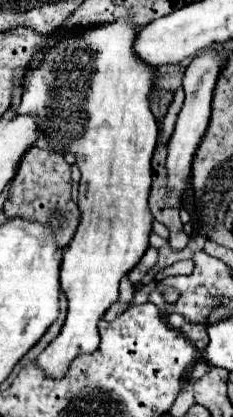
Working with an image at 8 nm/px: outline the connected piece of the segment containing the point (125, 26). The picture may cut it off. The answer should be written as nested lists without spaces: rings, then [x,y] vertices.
[[[117,21],[113,25],[101,25],[101,27],[93,27],[87,31],[77,31],[73,33],[73,37],[55,37],[55,47],[49,49],[43,57],[43,61],[29,73],[27,83],[23,87],[23,99],[21,105],[17,107],[19,115],[25,113],[35,113],[37,121],[39,121],[39,133],[41,137],[53,147],[53,151],[57,153],[73,153],[75,155],[75,165],[81,171],[81,185],[79,185],[79,197],[77,197],[77,205],[81,211],[81,223],[79,229],[71,241],[71,245],[63,251],[63,261],[61,261],[61,289],[67,297],[67,319],[63,323],[61,333],[45,347],[45,351],[37,357],[37,361],[41,363],[41,367],[47,371],[49,377],[57,379],[63,377],[67,373],[67,367],[71,363],[71,359],[83,355],[83,353],[93,353],[99,347],[99,331],[97,331],[97,323],[99,319],[105,315],[105,311],[117,301],[119,295],[119,281],[121,277],[125,277],[143,257],[145,249],[149,247],[149,233],[151,233],[151,225],[153,225],[153,215],[149,211],[149,189],[151,189],[151,157],[157,145],[157,135],[159,135],[159,125],[149,109],[149,99],[147,95],[153,89],[153,67],[145,67],[145,63],[137,61],[137,57],[133,57],[133,37],[137,35],[137,31],[133,29],[133,25],[129,25],[129,21]]]

